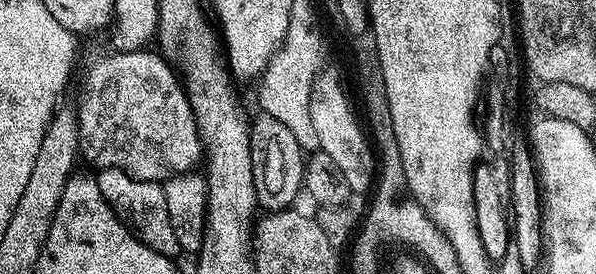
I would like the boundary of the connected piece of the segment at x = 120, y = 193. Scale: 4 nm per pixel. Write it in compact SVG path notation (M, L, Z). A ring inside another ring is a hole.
M102 169L96 178L106 203L124 225L133 230L133 236L164 257L176 258L181 253L179 239L175 239L171 218L167 216L165 190L158 182L133 178L127 171L119 169Z

